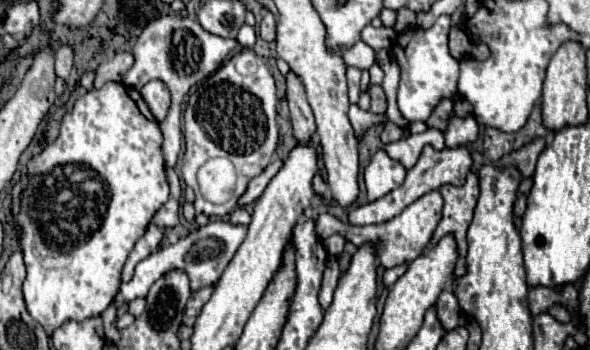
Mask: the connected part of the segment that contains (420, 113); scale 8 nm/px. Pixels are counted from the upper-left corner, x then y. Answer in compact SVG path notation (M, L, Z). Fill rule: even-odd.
M440 16L432 28L412 28L398 34L392 42L392 56L400 66L400 86L398 86L398 108L402 116L410 122L426 122L434 106L442 98L452 98L456 94L458 80L458 60L452 58L448 50L448 30L450 16Z

